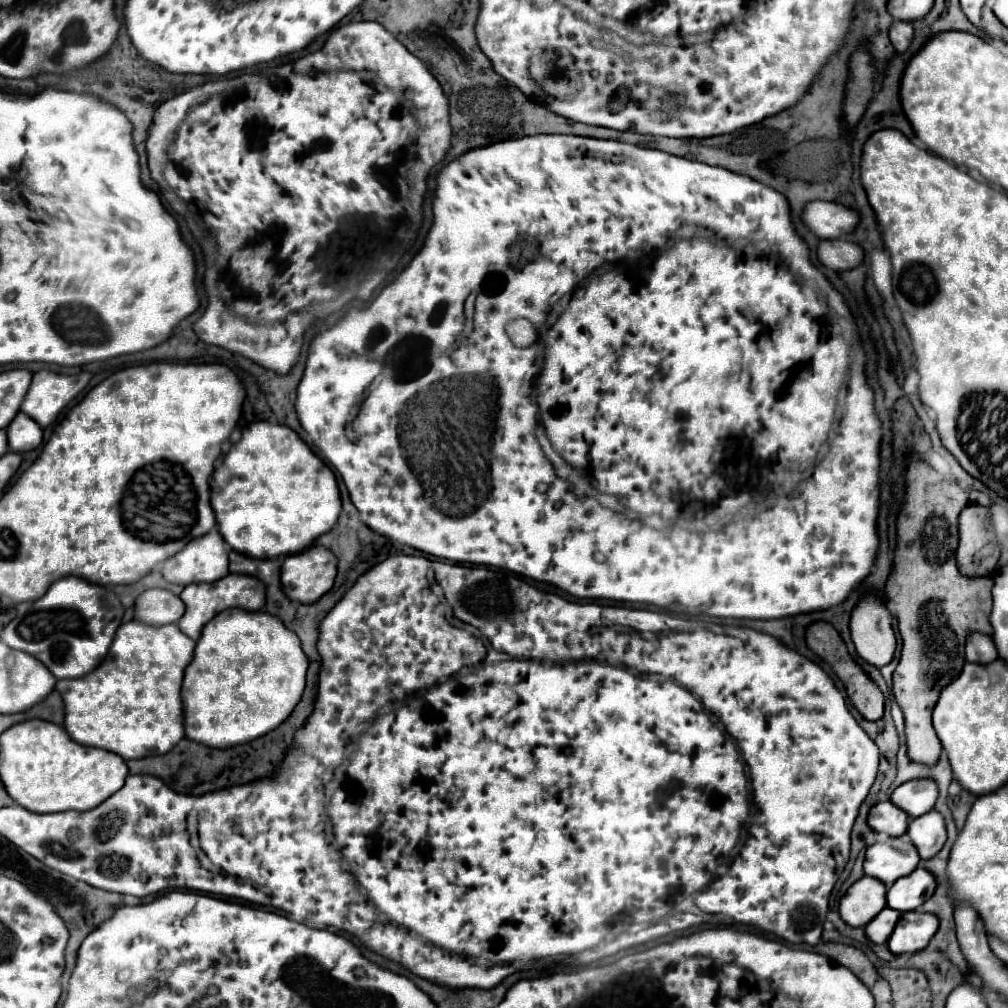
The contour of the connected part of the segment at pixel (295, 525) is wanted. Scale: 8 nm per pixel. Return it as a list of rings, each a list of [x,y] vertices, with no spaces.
[[[252,421],[242,429],[242,439],[232,445],[224,463],[212,477],[212,509],[224,541],[242,555],[256,559],[274,559],[294,555],[312,545],[322,533],[328,533],[342,511],[336,477],[310,447],[286,425],[272,421]]]

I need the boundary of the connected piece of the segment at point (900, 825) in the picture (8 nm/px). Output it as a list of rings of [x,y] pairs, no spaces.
[[[882,801],[878,805],[874,805],[874,809],[870,811],[870,817],[868,817],[868,825],[880,833],[888,833],[892,837],[898,837],[898,835],[904,835],[906,829],[908,829],[908,813],[904,813],[900,807],[896,807],[892,801]]]

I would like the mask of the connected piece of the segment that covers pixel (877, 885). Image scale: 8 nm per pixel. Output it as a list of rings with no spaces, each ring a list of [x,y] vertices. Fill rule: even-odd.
[[[864,875],[840,899],[842,919],[852,927],[862,927],[870,923],[878,915],[878,911],[886,907],[886,893],[888,885]]]

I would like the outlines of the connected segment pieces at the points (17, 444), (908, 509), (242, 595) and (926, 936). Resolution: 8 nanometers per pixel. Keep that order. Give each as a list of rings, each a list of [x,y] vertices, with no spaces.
[[[18,413],[14,421],[8,425],[8,445],[12,451],[22,453],[36,449],[42,443],[42,429],[40,425],[28,417],[26,413]]]
[[[908,453],[908,471],[906,471],[906,479],[904,479],[904,483],[906,483],[906,493],[904,493],[904,503],[902,503],[902,509],[900,509],[900,513],[898,513],[898,519],[896,519],[896,551],[894,551],[894,571],[890,573],[890,577],[888,577],[888,583],[886,583],[886,599],[888,599],[888,607],[892,609],[892,613],[894,613],[894,609],[896,609],[896,617],[898,617],[898,631],[900,631],[900,635],[902,635],[902,657],[900,657],[900,663],[898,663],[898,667],[896,667],[896,701],[898,701],[898,705],[902,707],[902,711],[904,711],[904,717],[906,717],[906,743],[908,743],[908,755],[910,755],[910,759],[914,759],[916,763],[928,763],[928,765],[934,765],[936,761],[938,761],[938,757],[940,757],[940,753],[942,753],[942,745],[940,745],[940,739],[938,739],[938,735],[936,735],[936,731],[934,731],[934,727],[932,727],[932,709],[934,709],[934,705],[936,705],[936,701],[938,701],[938,693],[940,693],[940,689],[946,685],[946,683],[950,683],[950,681],[954,681],[958,675],[960,675],[960,671],[962,671],[962,665],[964,665],[964,641],[966,641],[966,635],[968,633],[972,633],[972,631],[982,631],[982,633],[988,633],[988,635],[992,635],[992,625],[990,625],[990,621],[988,621],[988,617],[990,617],[990,609],[992,609],[992,595],[990,595],[990,589],[992,589],[992,585],[994,585],[994,581],[992,581],[992,577],[966,577],[966,575],[962,575],[960,571],[958,571],[958,567],[956,567],[956,547],[958,547],[958,515],[960,515],[960,511],[968,505],[968,491],[964,489],[964,487],[960,487],[956,481],[950,481],[950,479],[946,479],[944,475],[940,475],[938,471],[934,471],[926,461],[922,461],[920,457],[918,457],[918,453]]]
[[[230,573],[230,575],[222,577],[220,581],[215,583],[192,584],[190,587],[184,587],[184,591],[182,591],[182,595],[180,595],[180,599],[182,599],[184,605],[186,605],[186,613],[184,613],[184,617],[178,621],[178,627],[182,629],[182,633],[186,633],[186,635],[192,637],[194,641],[198,641],[202,627],[204,627],[216,613],[220,613],[222,609],[234,607],[234,601],[236,601],[236,607],[242,607],[242,609],[248,609],[248,611],[258,611],[258,609],[264,605],[264,597],[266,597],[264,583],[262,583],[258,577],[254,577],[254,575]]]
[[[920,911],[902,913],[888,939],[888,949],[896,955],[922,951],[936,931],[938,931],[938,917],[934,913],[920,913]]]

